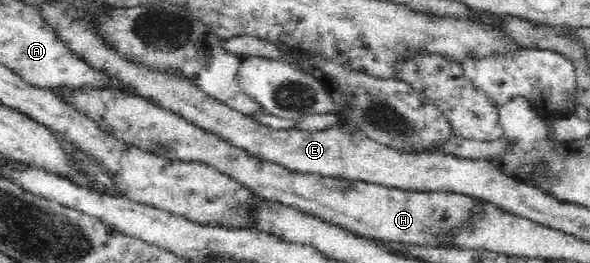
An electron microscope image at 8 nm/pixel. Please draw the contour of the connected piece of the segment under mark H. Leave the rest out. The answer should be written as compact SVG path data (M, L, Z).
M83 88L77 92L55 92L66 103L74 105L91 117L91 120L95 120L103 131L131 145L162 154L163 157L206 162L221 173L242 182L260 197L292 206L364 238L444 247L436 241L435 235L440 230L463 225L463 221L467 221L471 217L471 211L475 209L473 196L450 190L397 189L366 181L291 171L282 165L263 161L141 96L124 95L123 92L111 91L109 88L106 91L87 91Z

